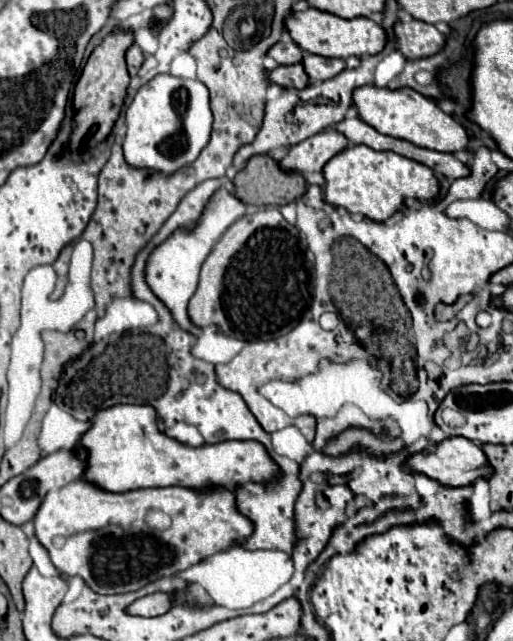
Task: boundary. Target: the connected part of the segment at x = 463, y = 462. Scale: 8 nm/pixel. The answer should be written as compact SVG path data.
M449 437L441 443L435 445L433 451L429 451L427 455L423 453L417 453L413 455L409 461L409 467L431 477L431 479L437 479L439 483L443 485L449 485L449 487L461 487L461 485L471 485L475 479L479 477L491 477L493 475L493 467L487 459L487 455L483 453L483 447L465 439L465 437Z

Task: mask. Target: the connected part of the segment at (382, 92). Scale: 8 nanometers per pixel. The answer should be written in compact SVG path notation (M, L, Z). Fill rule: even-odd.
M365 85L365 87L359 87L353 93L353 97L355 97L355 107L359 109L361 119L383 135L405 139L417 147L443 151L443 153L465 151L469 147L469 135L465 127L457 123L451 115L443 113L433 99L409 87L391 91L391 89L381 89L375 85Z

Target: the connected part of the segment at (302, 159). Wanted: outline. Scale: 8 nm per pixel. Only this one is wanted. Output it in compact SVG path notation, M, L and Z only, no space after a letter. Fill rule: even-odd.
M325 129L293 145L279 165L285 171L299 171L299 173L323 171L325 163L347 147L349 147L349 141L343 133L337 133L335 129Z

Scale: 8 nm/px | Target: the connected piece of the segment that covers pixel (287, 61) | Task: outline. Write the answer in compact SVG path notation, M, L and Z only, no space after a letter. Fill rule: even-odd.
M281 39L269 49L269 57L273 57L279 65L295 65L301 63L303 51L299 49L297 43L291 43L289 39Z

